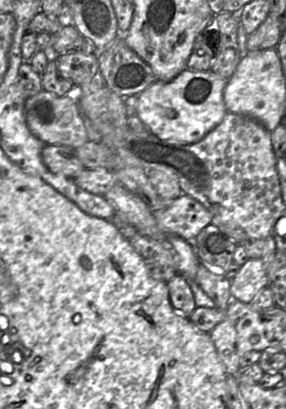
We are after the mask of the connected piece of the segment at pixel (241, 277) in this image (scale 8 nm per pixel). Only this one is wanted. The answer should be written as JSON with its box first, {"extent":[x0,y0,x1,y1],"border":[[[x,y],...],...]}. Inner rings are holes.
{"extent":[230,259,268,303],"border":[[[249,259],[231,280],[230,291],[233,300],[249,303],[265,287],[268,287],[268,272],[262,259]]]}

